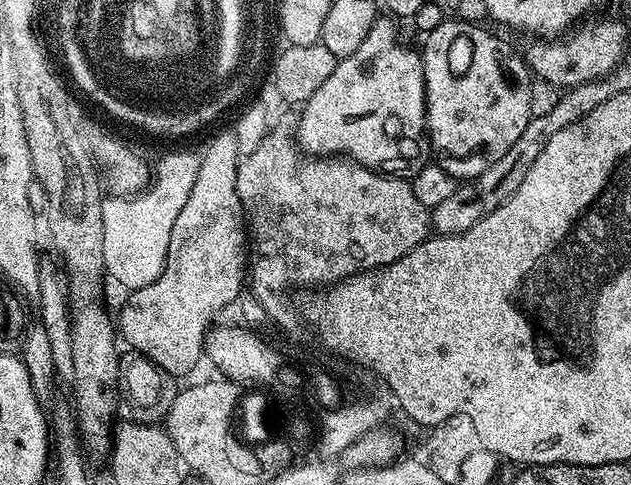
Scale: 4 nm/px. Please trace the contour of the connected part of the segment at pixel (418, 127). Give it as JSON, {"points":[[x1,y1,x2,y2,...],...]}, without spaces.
{"points":[[390,17,375,19,368,37,360,41,360,49,356,53,339,58,336,69,312,97,301,104,300,111,306,115,306,119,300,115,296,119,296,127,302,130,297,138,298,145,306,143,306,123,310,123,310,115,314,115,314,123,322,127,322,123,330,123,330,119,350,119,350,143,346,143,343,156,349,157,361,167,371,169,386,169,389,163,402,163,405,159,414,159,424,147,424,132,426,131,426,82,424,81,424,69,422,68,422,56,417,50,410,47,402,47,402,39,394,28,395,20]]}

